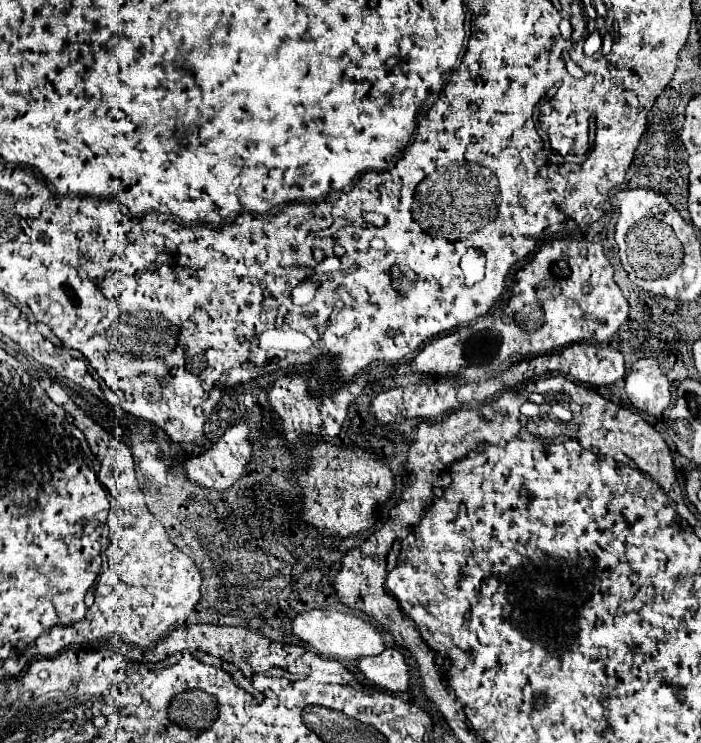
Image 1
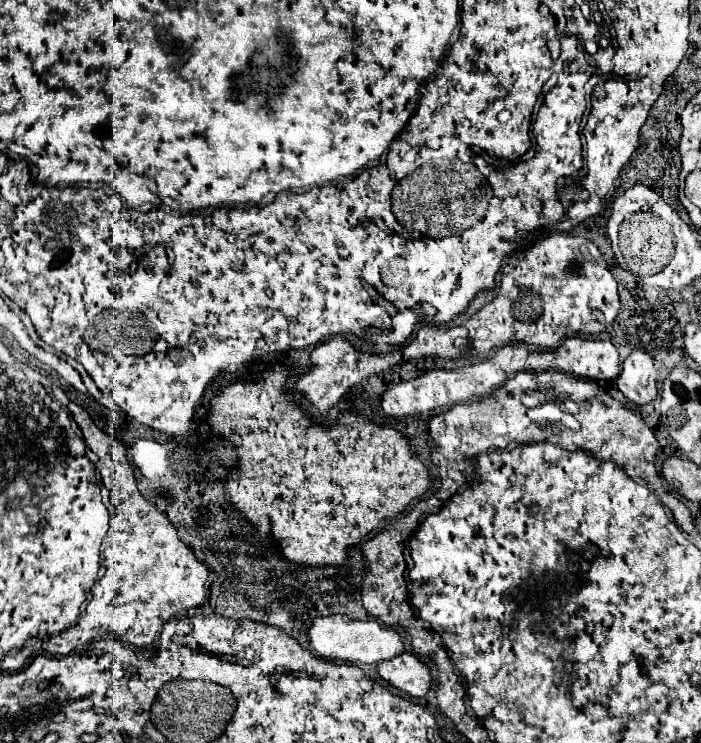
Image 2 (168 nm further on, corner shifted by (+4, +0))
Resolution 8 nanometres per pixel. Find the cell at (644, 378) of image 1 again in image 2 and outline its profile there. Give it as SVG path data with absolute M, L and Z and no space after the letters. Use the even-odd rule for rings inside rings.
M642 350L632 352L624 364L622 372L616 380L618 390L632 400L634 404L650 404L658 396L658 370L654 358Z

